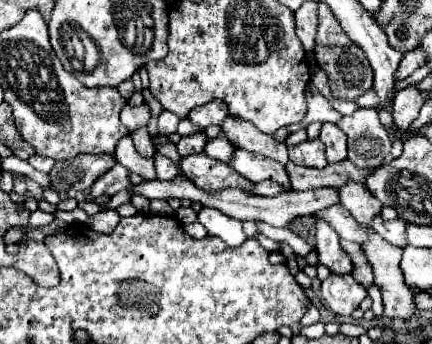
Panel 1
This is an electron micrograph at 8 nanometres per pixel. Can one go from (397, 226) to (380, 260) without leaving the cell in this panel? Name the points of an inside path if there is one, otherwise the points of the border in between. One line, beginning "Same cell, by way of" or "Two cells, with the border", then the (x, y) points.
Two cells, with the border (372, 228), (380, 235), (380, 238), (385, 239), (385, 241), (391, 243), (392, 246), (402, 248)

